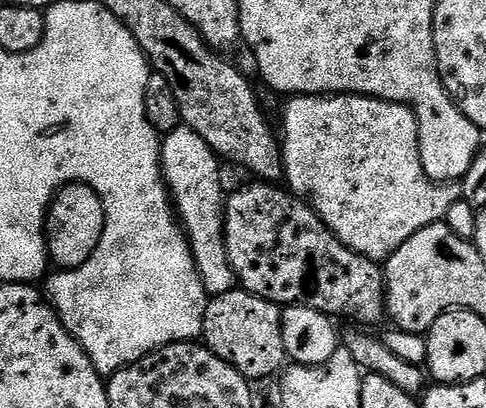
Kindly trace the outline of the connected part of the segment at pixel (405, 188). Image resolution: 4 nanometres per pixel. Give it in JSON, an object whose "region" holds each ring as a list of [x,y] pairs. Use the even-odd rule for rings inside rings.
{"region":[[[336,94],[333,96],[291,96],[288,104],[283,108],[283,136],[281,132],[281,151],[283,153],[283,171],[285,184],[301,200],[307,201],[311,209],[325,222],[325,226],[342,242],[357,254],[370,260],[386,261],[400,246],[417,230],[430,224],[446,221],[447,213],[452,211],[451,196],[447,193],[448,185],[431,180],[421,166],[419,153],[419,127],[415,121],[415,113],[405,104],[394,104],[388,100],[374,100],[371,96],[353,96],[350,94]]]}

